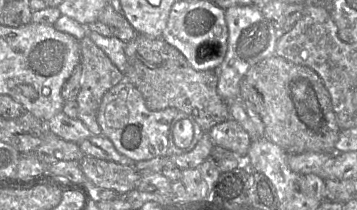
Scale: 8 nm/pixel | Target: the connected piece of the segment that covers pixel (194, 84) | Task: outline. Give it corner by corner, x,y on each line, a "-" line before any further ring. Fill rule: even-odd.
137,34
126,43
127,67
124,79
142,94
150,110
177,108
194,118
204,132
230,119
229,106
218,93
218,78
214,71
194,69
184,55
162,37

